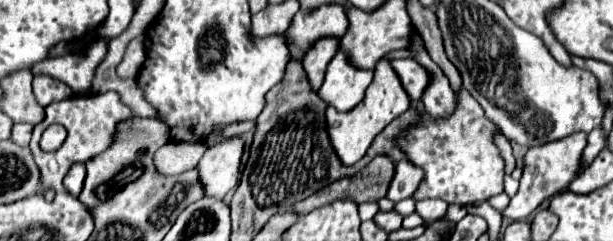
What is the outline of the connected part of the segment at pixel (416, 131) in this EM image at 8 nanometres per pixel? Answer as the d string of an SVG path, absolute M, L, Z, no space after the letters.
M466 88L458 94L456 110L450 118L438 122L424 118L424 124L402 132L398 146L406 152L406 158L410 158L412 164L418 164L426 172L418 192L414 194L416 200L440 198L446 204L468 206L504 192L504 160L492 142L494 132L496 126L490 124L482 106L466 92Z

